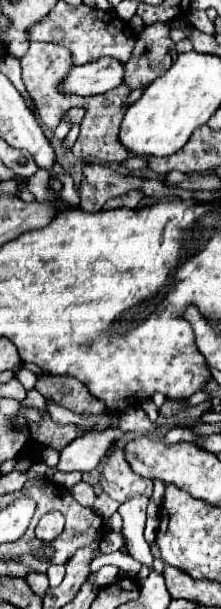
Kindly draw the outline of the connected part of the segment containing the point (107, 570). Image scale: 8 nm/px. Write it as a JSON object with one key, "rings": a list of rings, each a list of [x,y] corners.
{"rings":[[[106,565],[106,567],[102,567],[98,573],[94,573],[94,577],[90,577],[92,581],[96,579],[98,581],[98,585],[100,587],[104,587],[104,585],[108,585],[108,583],[112,583],[112,579],[118,575],[118,567],[114,567],[114,565]]]}

